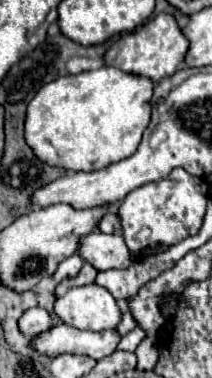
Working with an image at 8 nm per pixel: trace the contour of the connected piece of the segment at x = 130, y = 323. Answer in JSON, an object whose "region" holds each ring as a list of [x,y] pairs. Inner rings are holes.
{"region":[[[124,308],[124,312],[122,312],[122,320],[120,320],[120,324],[118,324],[118,332],[124,336],[124,334],[128,334],[130,330],[134,330],[138,324],[136,324],[136,318],[132,316],[132,312],[128,312],[128,308]]]}

